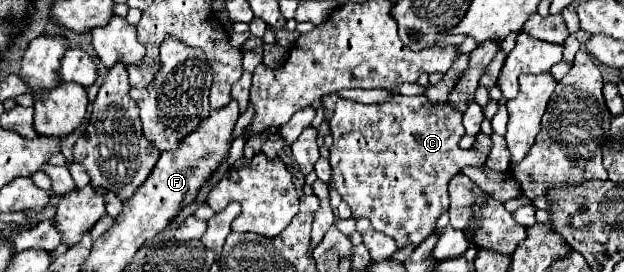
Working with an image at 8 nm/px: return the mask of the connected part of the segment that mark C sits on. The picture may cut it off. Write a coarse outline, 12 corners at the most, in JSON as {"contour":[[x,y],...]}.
{"contour":[[339,100],[333,186],[397,248],[449,208],[461,112]]}

